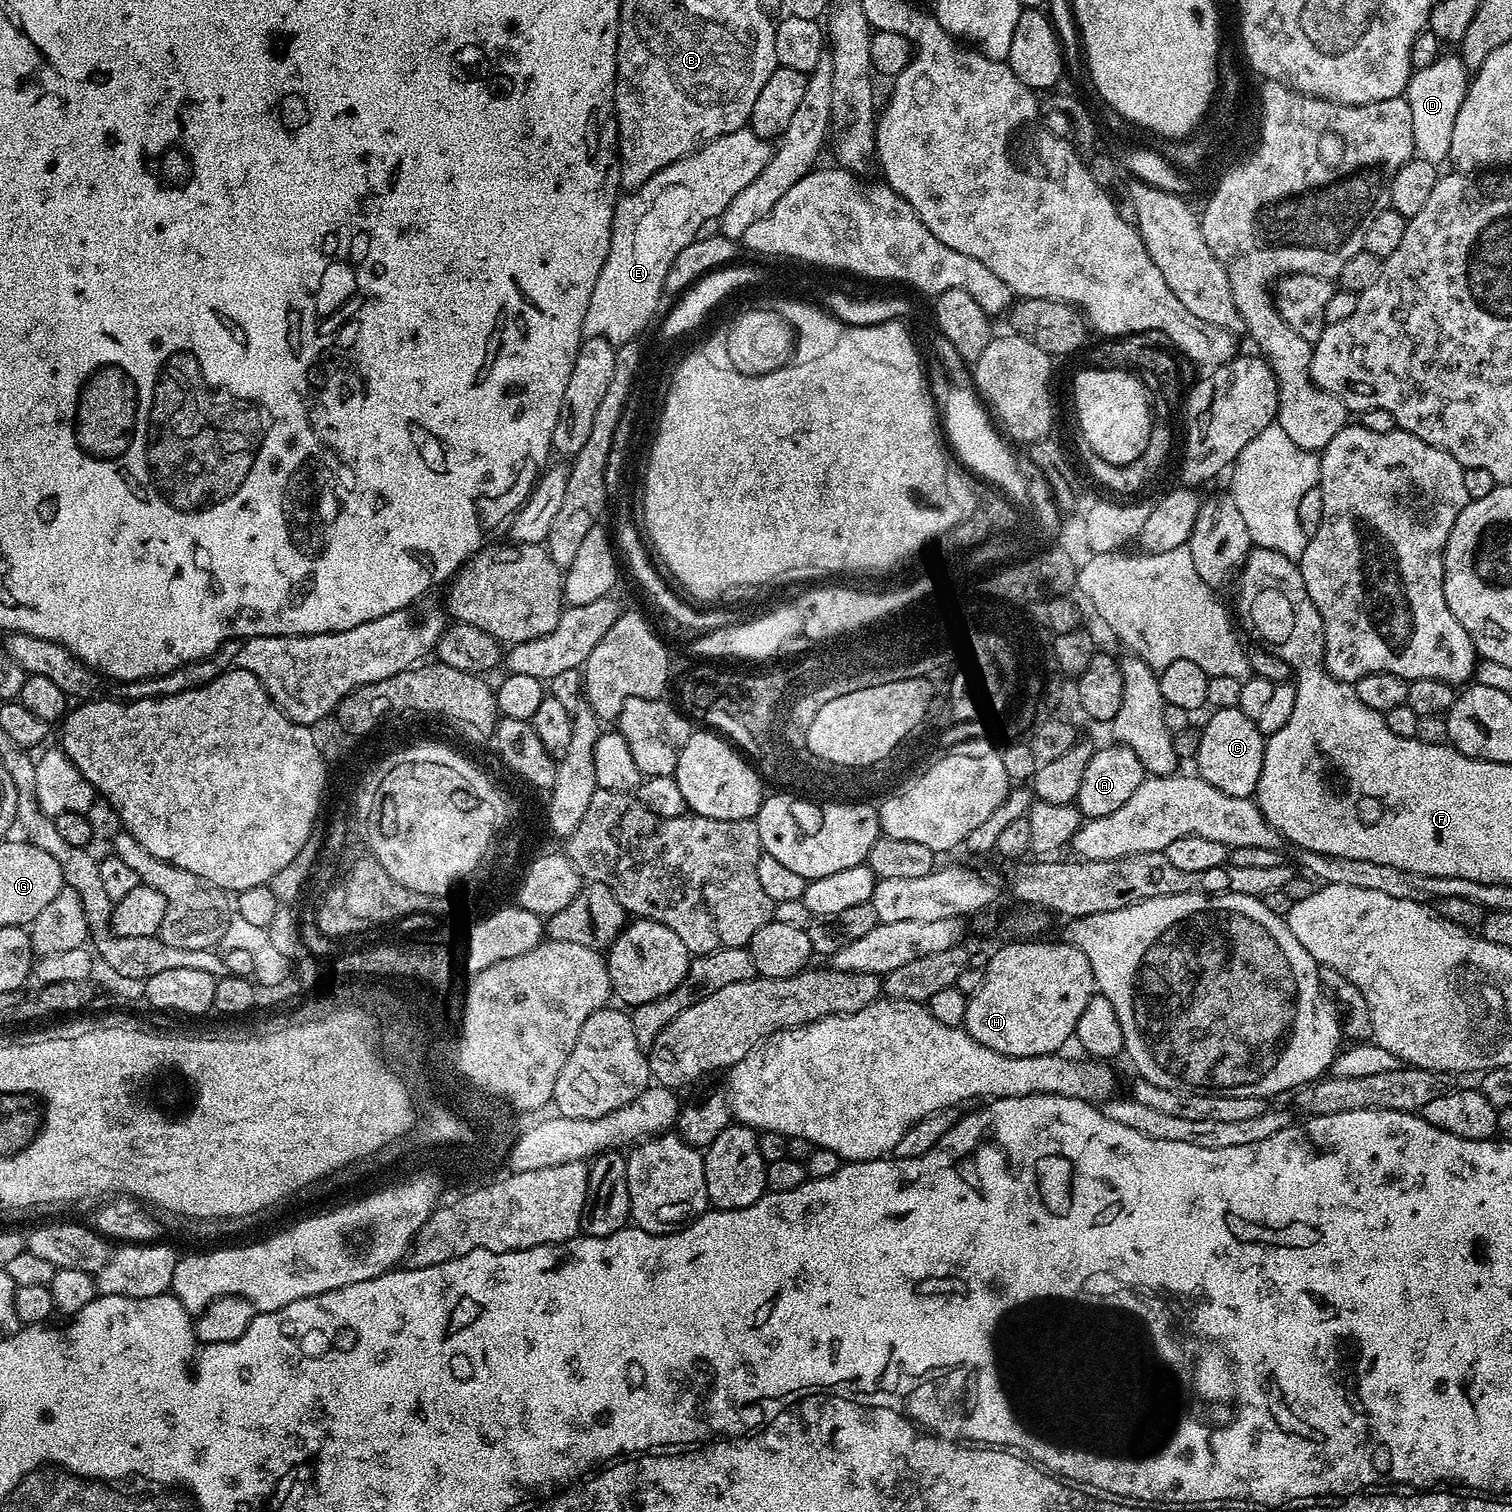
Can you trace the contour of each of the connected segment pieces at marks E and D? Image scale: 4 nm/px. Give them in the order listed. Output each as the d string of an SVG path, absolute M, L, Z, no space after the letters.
M745 126L734 130L730 134L726 134L722 138L712 140L705 144L698 152L682 158L678 162L674 162L670 166L666 166L662 170L658 170L658 174L654 174L654 178L650 178L641 186L635 189L634 194L621 195L616 201L616 213L614 214L614 222L612 223L612 233L610 234L610 250L606 254L606 262L602 266L602 274L598 274L598 282L594 282L594 294L590 294L590 306L586 310L586 318L584 319L583 335L588 338L599 338L608 340L613 346L621 344L631 344L637 339L636 335L647 326L652 320L652 315L656 312L656 307L660 304L660 295L664 292L664 283L668 280L668 275L672 272L672 263L691 246L696 240L696 235L704 228L707 220L715 221L726 210L726 206L730 206L730 202L734 202L734 198L738 198L738 194L742 190L746 190L746 186L750 186L750 182L754 182L754 178L758 178L758 174L762 174L762 170L768 165L774 151L773 145L762 139L758 134L754 134L751 127Z
M1442 54L1430 66L1415 69L1408 79L1406 99L1410 106L1410 126L1414 132L1415 155L1421 160L1429 160L1431 164L1443 165L1450 154L1450 138L1454 138L1454 118L1458 118L1458 110L1468 92L1470 69L1460 61L1459 55Z

